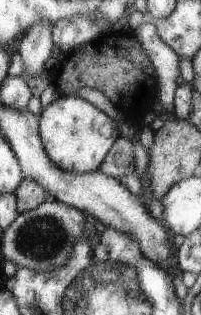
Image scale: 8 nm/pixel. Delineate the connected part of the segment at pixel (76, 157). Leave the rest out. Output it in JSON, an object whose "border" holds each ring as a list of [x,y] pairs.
{"border":[[[80,95],[62,96],[49,104],[39,114],[39,130],[45,152],[51,162],[57,168],[73,174],[97,170],[119,136],[115,122]]]}

